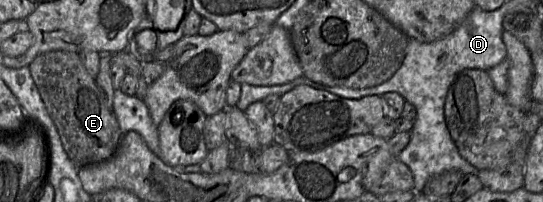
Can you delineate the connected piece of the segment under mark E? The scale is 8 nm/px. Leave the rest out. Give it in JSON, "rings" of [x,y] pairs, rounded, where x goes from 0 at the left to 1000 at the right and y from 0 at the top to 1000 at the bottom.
{"rings":[[[90,252],[70,272],[53,322],[57,376],[98,594],[116,733],[142,832],[203,787],[219,728],[225,649],[215,579],[155,327],[147,267]]]}

